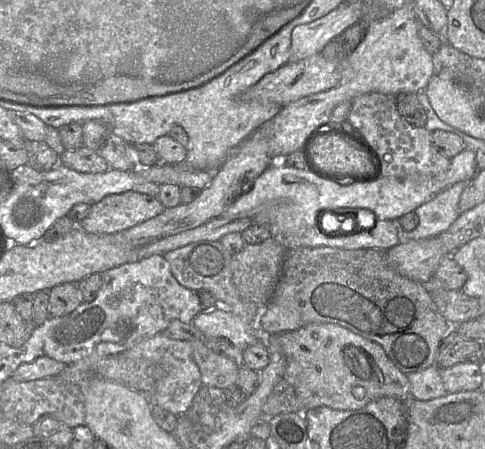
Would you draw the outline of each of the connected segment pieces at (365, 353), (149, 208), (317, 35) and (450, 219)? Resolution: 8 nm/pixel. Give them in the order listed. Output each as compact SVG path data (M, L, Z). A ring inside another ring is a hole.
M309 323L286 333L271 335L276 335L277 343L284 351L286 367L283 377L292 385L302 412L320 406L354 411L381 397L410 397L407 374L392 363L383 348L342 326L332 323Z
M131 190L119 194L108 195L99 202L91 205L88 215L78 224L78 226L87 233L114 234L149 220L162 213L164 209L165 207L157 197Z
M361 2L341 3L327 15L295 27L292 31L289 62L321 53L332 40L351 25L360 22Z
M459 182L435 195L429 201L423 203L414 210L419 218L418 226L412 231L403 229L403 240L416 240L436 237L446 231L459 217L459 201L466 182Z

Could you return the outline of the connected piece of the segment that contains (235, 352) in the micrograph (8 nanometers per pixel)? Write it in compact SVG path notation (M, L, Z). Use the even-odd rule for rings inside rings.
M173 320L163 334L171 339L184 340L191 343L193 359L199 367L201 381L204 386L227 389L236 385L239 368L244 366L243 349L234 346L224 338L206 337L192 322Z

